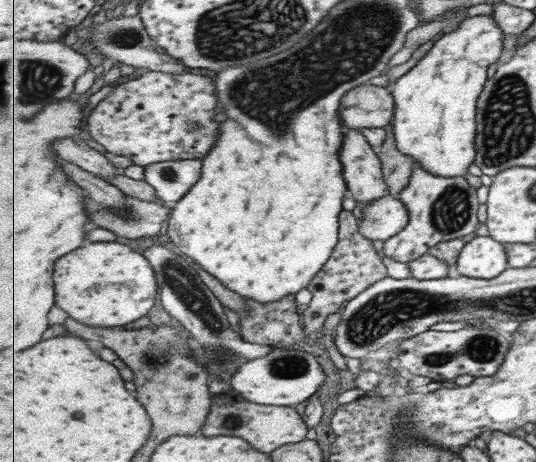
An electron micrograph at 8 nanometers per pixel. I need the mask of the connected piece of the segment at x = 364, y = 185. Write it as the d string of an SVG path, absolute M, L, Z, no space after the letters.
M347 129L345 135L342 162L349 193L362 207L389 196L391 188L383 176L378 150L371 146L370 140L359 129Z

